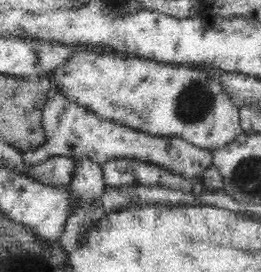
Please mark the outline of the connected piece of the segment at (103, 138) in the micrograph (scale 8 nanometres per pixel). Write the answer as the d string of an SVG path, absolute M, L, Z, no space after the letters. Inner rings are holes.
M54 86L43 105L41 124L45 130L45 142L34 151L23 152L27 165L37 166L54 156L90 158L96 163L111 159L139 159L164 167L185 178L200 179L203 171L213 165L212 150L196 147L181 137L150 135L133 127L99 118L82 105L68 99L62 90Z

